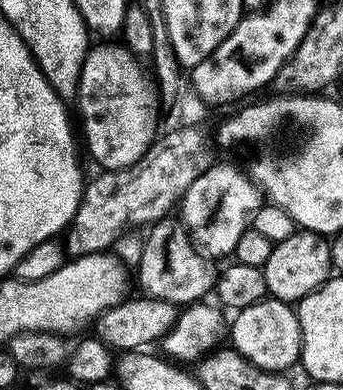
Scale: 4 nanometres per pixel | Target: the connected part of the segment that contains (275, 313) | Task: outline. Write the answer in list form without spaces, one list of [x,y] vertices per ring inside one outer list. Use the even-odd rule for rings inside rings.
[[[265,299],[250,307],[239,310],[230,321],[230,345],[242,354],[257,369],[266,369],[269,373],[288,371],[292,364],[300,361],[300,318],[297,310],[289,302]]]

